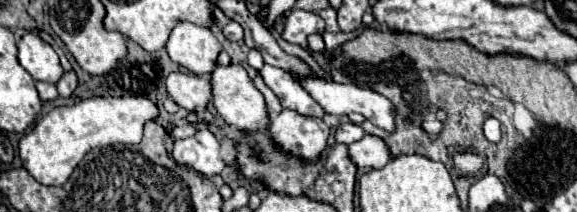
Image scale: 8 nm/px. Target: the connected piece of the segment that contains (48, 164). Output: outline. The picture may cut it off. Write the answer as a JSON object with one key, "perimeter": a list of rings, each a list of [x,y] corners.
{"perimeter":[[[145,96],[127,98],[89,98],[73,106],[59,106],[47,112],[37,126],[19,142],[19,158],[23,168],[45,186],[61,186],[69,180],[75,166],[93,148],[111,144],[139,144],[143,128],[149,120],[157,120],[159,108]]]}

